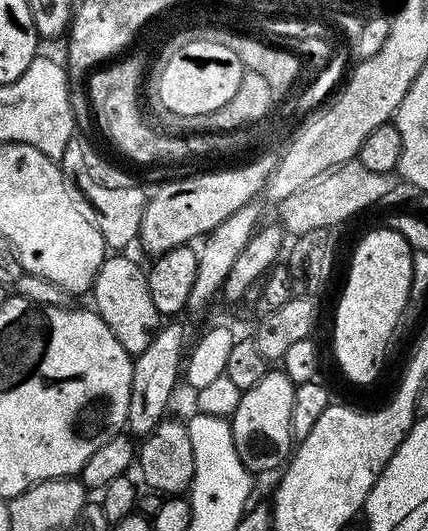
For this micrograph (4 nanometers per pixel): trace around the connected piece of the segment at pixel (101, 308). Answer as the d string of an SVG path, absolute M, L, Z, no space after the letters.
M129 254L106 255L93 279L91 297L97 315L103 318L103 322L107 322L107 330L119 338L119 346L123 346L123 350L135 357L151 346L151 338L157 336L163 317L159 310L155 310L155 301L151 299L146 269L140 268L131 257L125 255Z

